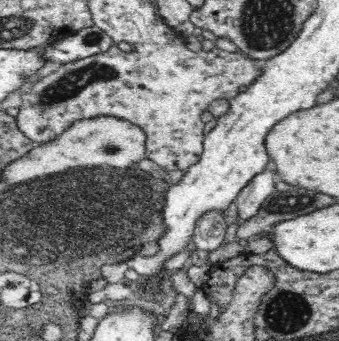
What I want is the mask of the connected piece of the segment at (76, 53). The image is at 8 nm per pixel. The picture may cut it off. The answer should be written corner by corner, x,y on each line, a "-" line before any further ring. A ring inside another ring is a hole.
92,26
42,48
43,60
45,64
49,62
70,64
108,51
112,45
114,43
106,32

